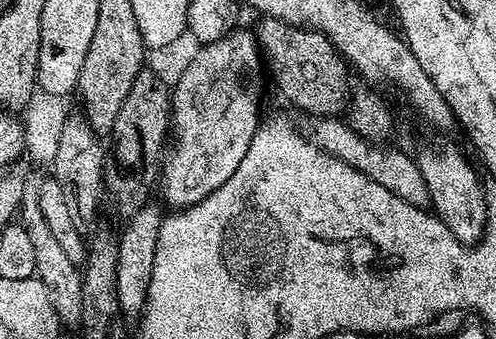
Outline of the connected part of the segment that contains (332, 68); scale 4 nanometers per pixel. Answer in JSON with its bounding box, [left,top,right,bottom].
[256,19,348,117]

